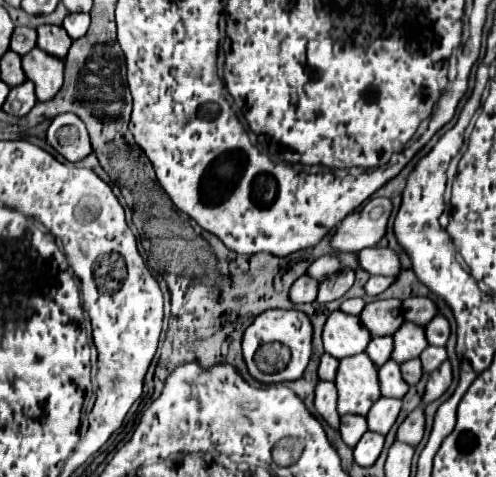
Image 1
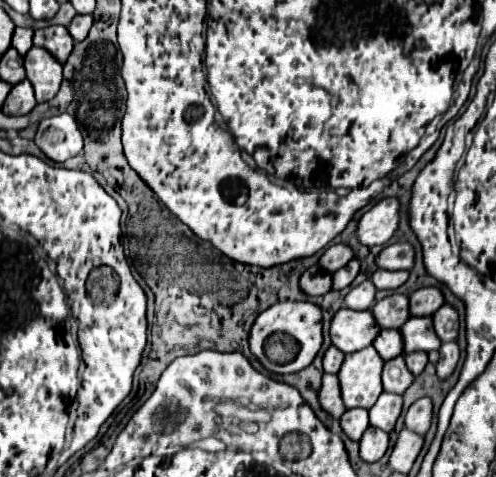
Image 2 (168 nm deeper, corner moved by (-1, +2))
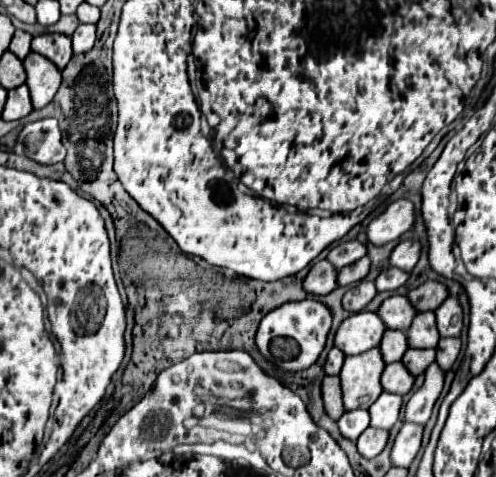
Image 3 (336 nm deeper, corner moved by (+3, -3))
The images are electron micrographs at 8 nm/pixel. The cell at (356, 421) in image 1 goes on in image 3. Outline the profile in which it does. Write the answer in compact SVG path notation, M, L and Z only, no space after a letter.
M363 409L345 411L337 421L337 425L343 437L347 437L349 441L357 441L357 437L369 427L369 413Z

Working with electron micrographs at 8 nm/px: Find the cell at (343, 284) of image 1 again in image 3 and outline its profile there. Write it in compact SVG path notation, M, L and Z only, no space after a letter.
M363 257L363 259L355 261L353 265L343 267L343 269L339 271L339 275L337 275L337 285L339 285L339 287L347 287L347 285L351 285L351 283L361 281L361 279L369 273L369 265L371 265L369 257Z

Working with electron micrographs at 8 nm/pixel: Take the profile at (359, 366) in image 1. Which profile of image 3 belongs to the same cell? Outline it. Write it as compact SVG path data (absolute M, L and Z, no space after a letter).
M369 349L355 357L345 357L341 369L343 405L347 411L369 409L371 403L381 395L379 377L385 363L381 361L379 349Z

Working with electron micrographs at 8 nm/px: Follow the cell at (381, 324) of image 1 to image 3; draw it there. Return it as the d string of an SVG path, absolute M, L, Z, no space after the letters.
M393 295L393 297L385 299L377 311L377 315L381 317L381 321L385 323L387 329L399 329L399 331L409 329L415 313L417 311L409 303L409 299L403 295Z

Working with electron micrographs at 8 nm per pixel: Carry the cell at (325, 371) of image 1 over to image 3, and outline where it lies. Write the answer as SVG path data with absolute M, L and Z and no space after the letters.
M333 347L329 351L329 355L327 355L327 361L325 361L325 373L327 375L339 375L341 365L343 365L343 359L345 359L345 355L339 349Z

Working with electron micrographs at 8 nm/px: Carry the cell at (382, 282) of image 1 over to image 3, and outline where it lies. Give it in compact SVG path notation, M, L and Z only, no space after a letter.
M389 267L379 273L379 277L375 279L375 285L377 285L377 291L395 291L401 285L405 285L407 279L409 279L409 273L395 269L395 267Z

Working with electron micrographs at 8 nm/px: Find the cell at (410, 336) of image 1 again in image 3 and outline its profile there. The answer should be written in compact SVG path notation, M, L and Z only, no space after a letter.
M431 311L415 315L415 319L407 331L407 341L409 341L409 347L413 347L413 349L437 347L439 331L435 327L435 315Z

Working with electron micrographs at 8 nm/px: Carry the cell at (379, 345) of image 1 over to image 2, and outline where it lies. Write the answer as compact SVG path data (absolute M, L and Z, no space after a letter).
M383 330L375 338L373 346L383 360L393 360L403 354L403 336L399 330Z

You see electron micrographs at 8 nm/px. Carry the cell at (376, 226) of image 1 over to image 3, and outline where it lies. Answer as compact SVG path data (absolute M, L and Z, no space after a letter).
M397 199L383 213L371 219L371 223L367 225L367 239L373 245L381 247L409 231L413 221L415 221L413 203L407 199Z

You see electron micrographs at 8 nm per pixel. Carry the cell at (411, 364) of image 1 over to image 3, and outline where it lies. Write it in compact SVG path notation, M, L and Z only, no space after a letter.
M407 349L403 355L403 365L413 373L413 377L421 375L429 363L435 361L435 349Z

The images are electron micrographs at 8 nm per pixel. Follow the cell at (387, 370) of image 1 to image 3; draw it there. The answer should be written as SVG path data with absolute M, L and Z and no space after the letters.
M401 361L389 363L389 365L385 365L385 369L383 369L381 385L383 385L383 389L389 391L389 393L405 395L405 393L409 393L409 389L413 387L413 375L405 369L405 365L403 365Z

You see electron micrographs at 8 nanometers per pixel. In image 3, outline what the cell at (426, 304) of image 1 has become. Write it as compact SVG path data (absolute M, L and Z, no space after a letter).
M427 281L409 291L407 297L417 311L435 311L447 299L447 295L447 289L439 281Z

